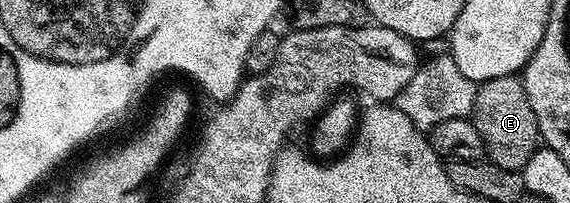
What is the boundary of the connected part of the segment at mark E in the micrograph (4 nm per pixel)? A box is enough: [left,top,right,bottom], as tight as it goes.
[471,74,540,171]

